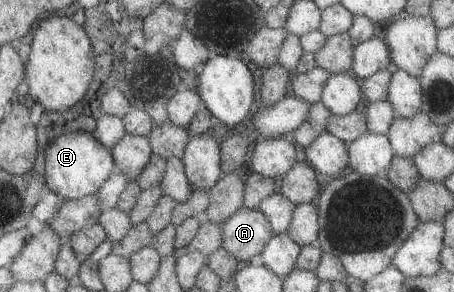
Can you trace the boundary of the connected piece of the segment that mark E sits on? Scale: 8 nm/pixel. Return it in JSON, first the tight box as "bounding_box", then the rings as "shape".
{"bounding_box":[31,131,116,222],"shape":[[[67,131],[58,135],[45,148],[45,183],[50,192],[43,194],[31,210],[37,221],[45,222],[53,216],[64,201],[78,200],[94,194],[116,169],[109,149],[104,148],[89,133]]]}

